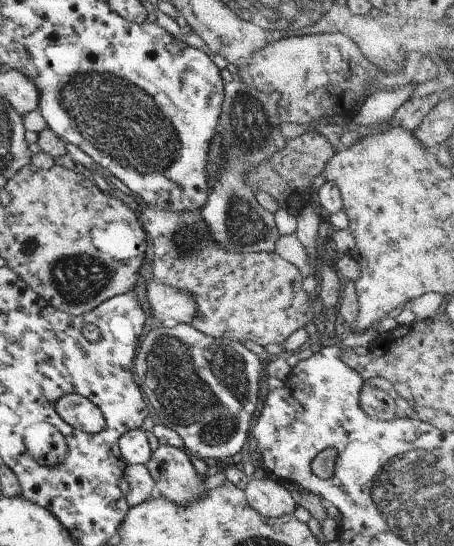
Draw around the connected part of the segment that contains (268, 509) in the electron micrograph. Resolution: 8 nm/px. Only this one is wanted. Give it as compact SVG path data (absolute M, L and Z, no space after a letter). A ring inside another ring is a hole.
M259 476L251 477L243 492L248 507L265 518L293 515L297 508L295 496L279 480L272 482Z

